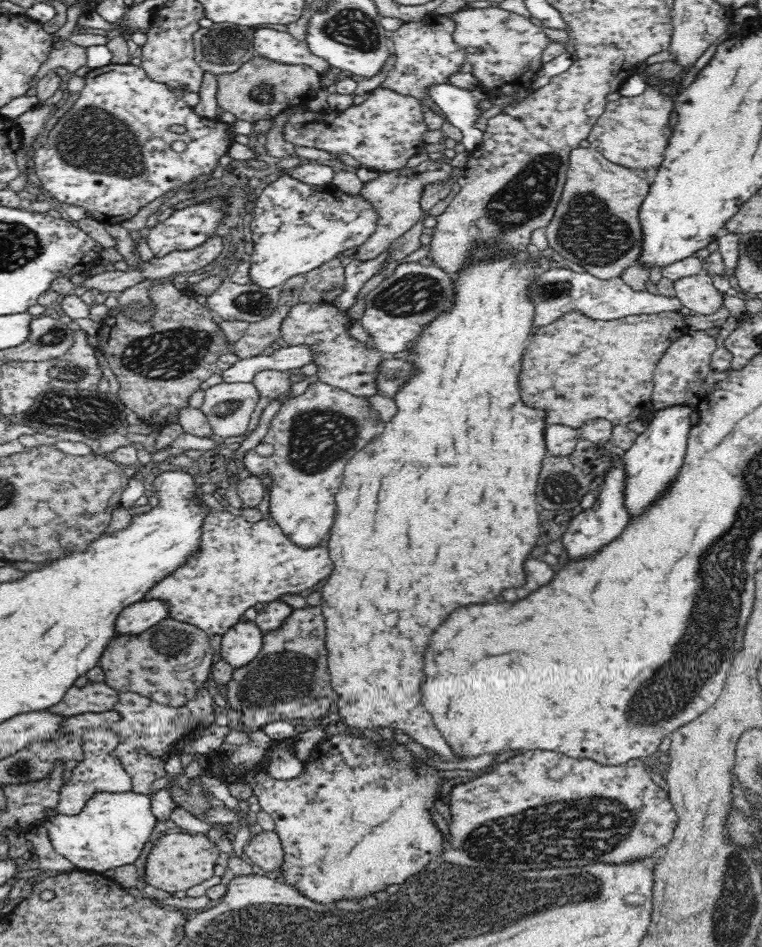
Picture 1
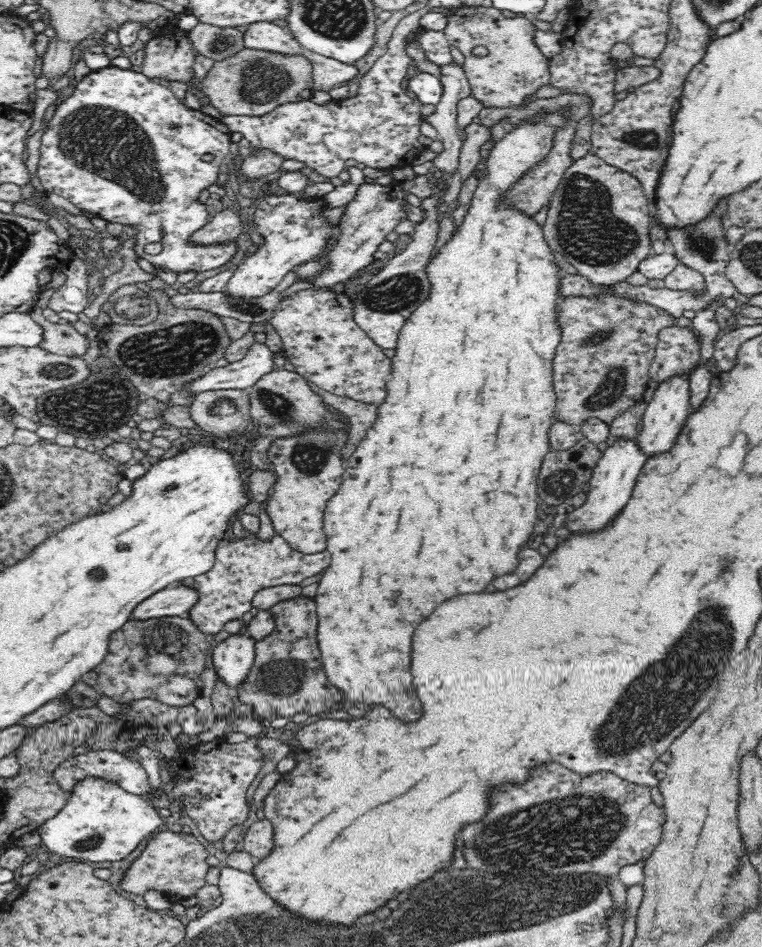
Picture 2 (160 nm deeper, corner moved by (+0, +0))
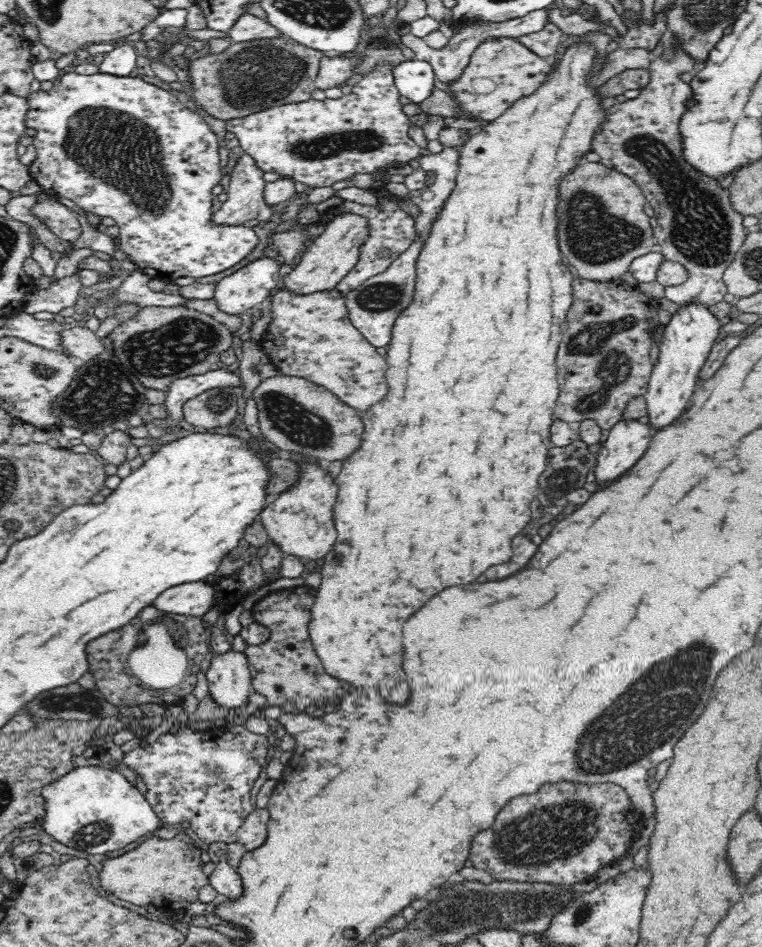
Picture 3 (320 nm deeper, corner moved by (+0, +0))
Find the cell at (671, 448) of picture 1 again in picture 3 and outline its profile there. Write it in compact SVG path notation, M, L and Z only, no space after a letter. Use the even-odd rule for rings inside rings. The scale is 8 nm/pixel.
M695 300L680 304L677 312L672 314L670 322L664 326L663 338L658 346L658 360L653 364L648 389L643 395L653 430L674 422L688 406L694 388L698 388L700 383L698 374L710 357L721 328L720 319L711 313L709 307Z

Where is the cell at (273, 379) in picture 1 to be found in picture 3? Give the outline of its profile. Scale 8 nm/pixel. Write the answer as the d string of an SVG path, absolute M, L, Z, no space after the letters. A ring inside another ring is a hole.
M278 374L264 379L260 386L254 390L253 396L258 407L261 434L268 438L269 444L274 446L274 450L288 450L288 452L298 454L296 457L306 459L332 461L344 460L360 448L362 432L364 432L360 417L361 412L348 406L342 400L339 400L336 395L311 382L311 380Z

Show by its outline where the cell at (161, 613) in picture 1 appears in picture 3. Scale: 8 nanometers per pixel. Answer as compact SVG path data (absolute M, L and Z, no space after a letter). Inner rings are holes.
M203 579L165 590L153 604L164 612L202 618L212 608L214 598L216 598L214 587Z

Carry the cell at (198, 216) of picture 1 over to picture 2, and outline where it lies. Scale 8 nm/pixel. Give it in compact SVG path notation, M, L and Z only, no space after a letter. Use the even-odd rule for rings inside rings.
M108 66L91 71L91 73L84 76L81 80L76 81L72 94L57 104L53 117L48 120L48 124L44 124L42 120L41 146L39 148L40 157L36 174L48 194L54 192L54 194L58 194L62 198L67 198L81 211L91 213L93 216L97 215L107 220L107 222L116 222L122 226L134 227L136 229L136 233L132 236L134 237L134 246L132 246L134 247L134 254L138 258L148 260L154 268L159 269L162 267L164 271L168 269L168 271L177 273L206 272L206 270L212 270L213 268L218 268L230 262L239 246L237 238L228 240L228 242L220 242L220 244L199 244L199 242L191 242L191 236L194 232L202 228L210 220L208 209L206 209L205 203L200 201L199 196L202 190L206 188L212 189L212 186L215 186L218 180L218 174L220 174L220 164L225 162L223 158L229 154L230 135L231 132L228 127L221 124L220 121L210 118L210 116L207 116L200 110L197 111L188 108L182 100L176 98L169 87L149 80L142 72ZM204 154L214 154L215 159L212 162L204 162L202 161ZM154 242L162 244L162 250L158 254L147 254L146 246L148 244L154 244Z

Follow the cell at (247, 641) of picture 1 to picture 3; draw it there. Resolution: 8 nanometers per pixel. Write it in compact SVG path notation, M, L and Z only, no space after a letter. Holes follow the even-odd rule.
M230 651L219 654L206 670L209 695L222 708L233 711L240 704L248 702L253 690L252 673L244 652Z

